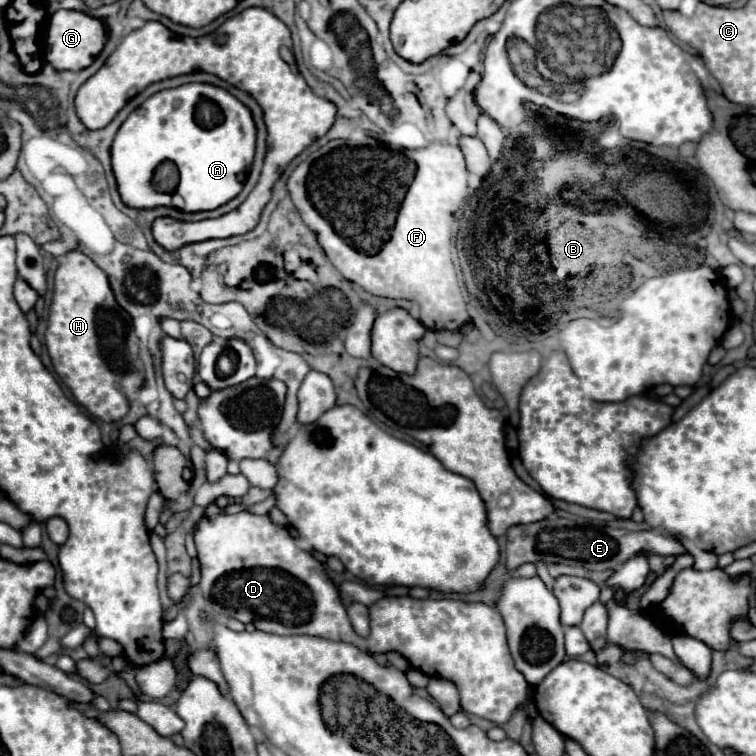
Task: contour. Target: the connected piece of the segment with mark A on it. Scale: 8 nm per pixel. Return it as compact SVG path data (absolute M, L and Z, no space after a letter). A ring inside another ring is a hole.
M183 84L179 88L161 90L153 94L129 114L129 118L121 124L111 144L111 166L113 166L113 176L117 180L117 190L121 194L123 204L137 210L151 210L159 206L169 206L171 202L167 194L155 192L151 188L151 172L163 160L175 160L179 168L177 194L184 200L184 206L180 210L203 212L203 210L215 210L223 206L225 202L233 200L241 192L247 180L247 168L253 162L253 154L255 154L255 124L253 124L251 112L223 88L217 88L211 84ZM205 106L207 106L207 128L203 126L203 120L201 120Z

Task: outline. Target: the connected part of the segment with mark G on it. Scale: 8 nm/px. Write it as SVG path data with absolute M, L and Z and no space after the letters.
M57 10L51 16L49 32L47 32L47 42L49 42L47 62L55 70L73 70L73 72L83 70L91 66L93 60L99 56L105 40L107 40L107 30L101 20L75 10Z

